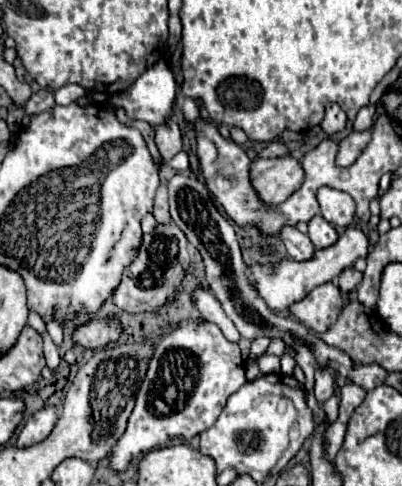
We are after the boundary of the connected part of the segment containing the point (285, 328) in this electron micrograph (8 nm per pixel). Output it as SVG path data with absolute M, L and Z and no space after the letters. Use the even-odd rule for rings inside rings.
M174 174L168 180L168 196L170 196L170 216L172 222L186 234L188 242L200 252L206 268L206 280L210 290L216 294L220 304L224 306L228 318L236 324L238 332L244 338L258 338L258 336L268 336L268 338L282 338L286 346L292 346L296 350L296 362L306 374L306 388L314 386L314 372L322 366L328 366L332 370L338 370L344 374L348 380L354 384L360 384L366 390L372 390L384 382L386 370L378 364L358 364L354 362L348 354L342 350L328 346L322 342L314 332L310 332L304 324L292 320L292 318L280 318L276 316L266 302L262 302L258 290L254 290L254 284L250 282L248 276L248 266L242 260L238 238L234 232L234 226L230 224L228 218L224 218L212 198L210 192L204 184L204 180L196 178L194 174Z

